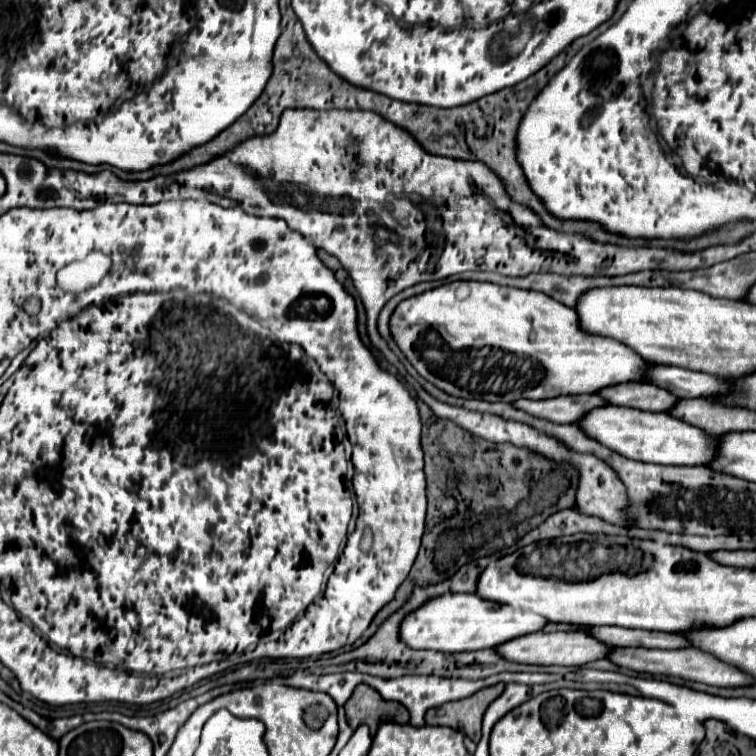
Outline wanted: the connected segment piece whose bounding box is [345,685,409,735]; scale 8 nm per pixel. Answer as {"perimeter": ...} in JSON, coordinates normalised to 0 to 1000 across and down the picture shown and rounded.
{"perimeter":[[[472,906],[467,914],[467,922],[456,930],[456,946],[464,964],[472,964],[472,959],[483,956],[491,964],[491,972],[501,964],[509,954],[522,956],[541,956],[541,943],[528,930],[512,930],[496,911],[488,906]]]}

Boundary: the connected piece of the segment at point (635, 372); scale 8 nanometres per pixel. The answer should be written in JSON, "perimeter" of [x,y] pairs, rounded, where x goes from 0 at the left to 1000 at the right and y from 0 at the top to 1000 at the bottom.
{"perimeter":[[[599,372],[533,398],[517,419],[517,438],[528,462],[560,501],[612,528],[679,533],[689,525],[729,528],[739,522],[784,522],[803,509],[856,504],[856,488],[861,485],[861,480],[851,478],[821,451],[771,440],[761,409],[739,403],[739,398],[721,388],[634,372]]]}

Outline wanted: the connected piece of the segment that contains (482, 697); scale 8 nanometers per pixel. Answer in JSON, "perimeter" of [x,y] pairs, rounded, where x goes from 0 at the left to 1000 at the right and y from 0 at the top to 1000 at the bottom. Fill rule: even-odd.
{"perimeter":[[[657,903],[652,909],[642,909],[634,917],[610,925],[610,927],[597,927],[583,935],[575,935],[565,940],[562,954],[565,959],[573,962],[599,962],[612,967],[620,978],[634,980],[636,975],[636,951],[642,938],[665,917],[668,906]]]}

